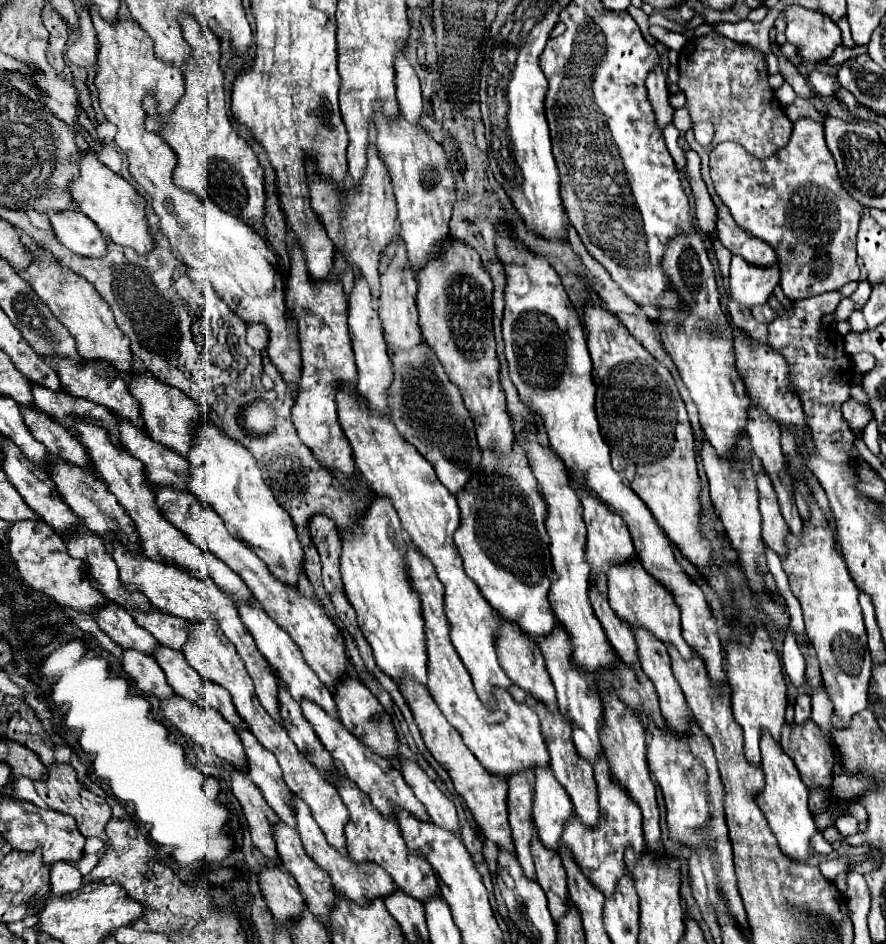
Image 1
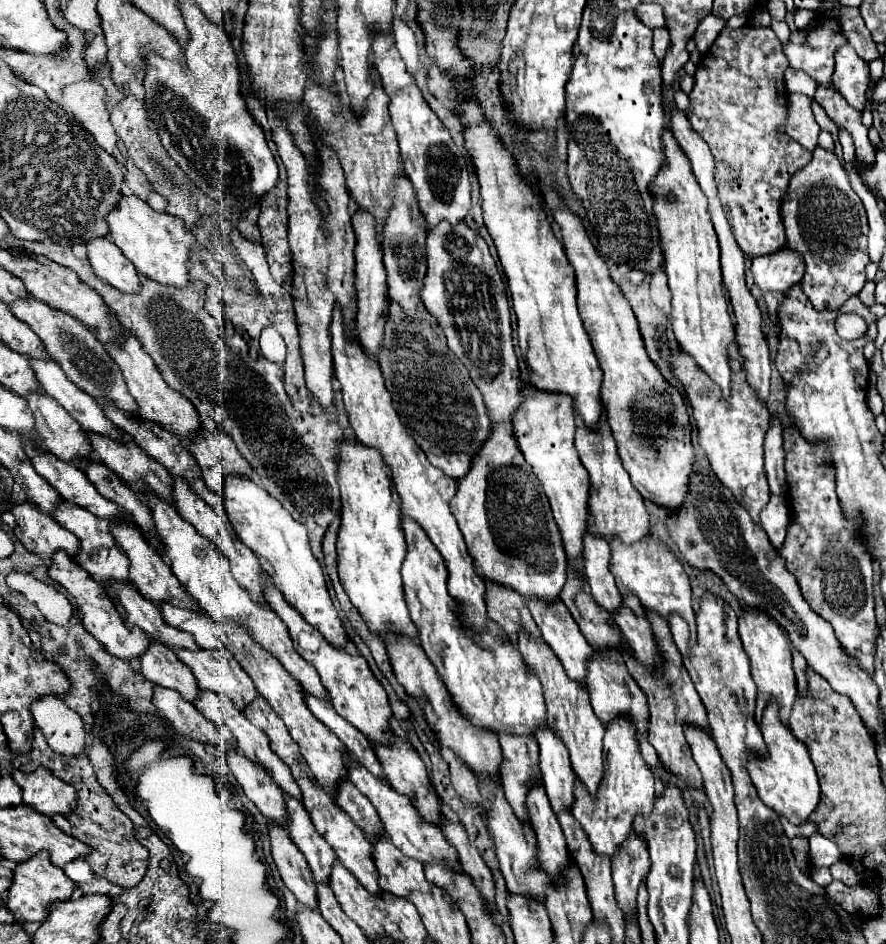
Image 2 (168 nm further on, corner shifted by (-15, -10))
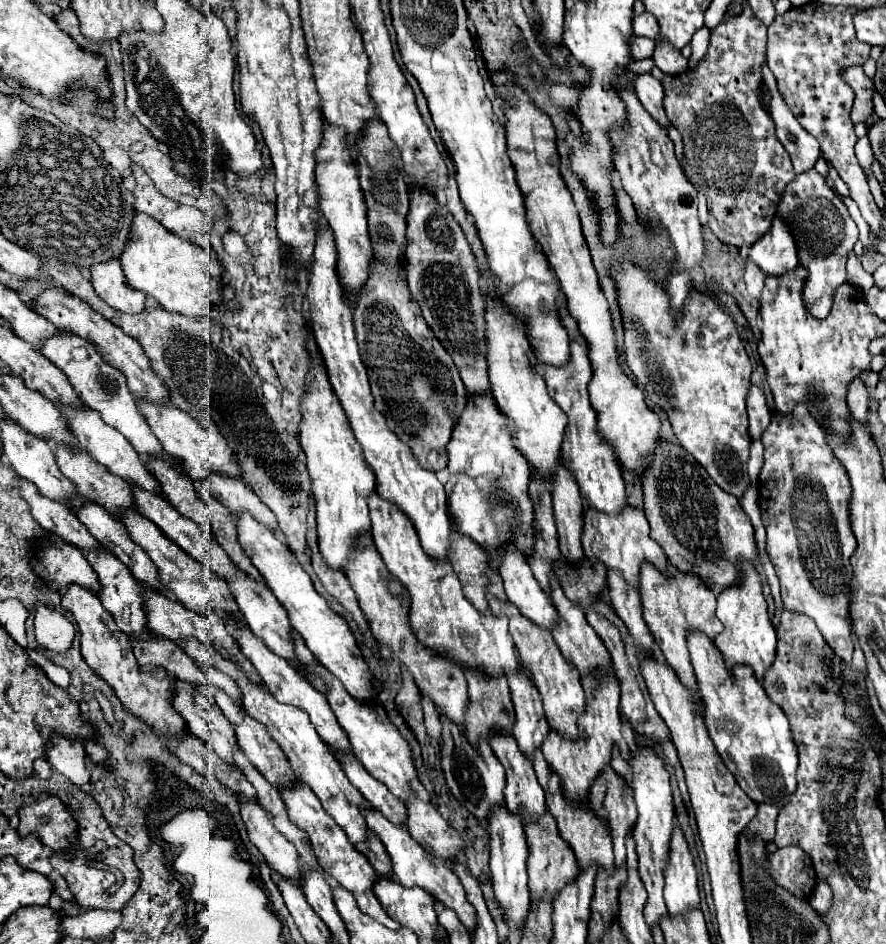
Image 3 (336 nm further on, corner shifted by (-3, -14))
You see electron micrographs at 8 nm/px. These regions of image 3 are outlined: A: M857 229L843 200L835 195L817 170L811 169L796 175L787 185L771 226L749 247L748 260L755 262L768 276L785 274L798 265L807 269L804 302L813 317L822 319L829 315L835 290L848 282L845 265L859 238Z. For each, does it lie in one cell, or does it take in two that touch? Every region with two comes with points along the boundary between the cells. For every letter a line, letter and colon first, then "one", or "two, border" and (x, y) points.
A: two, border (778, 212), (789, 226), (794, 237), (798, 264)

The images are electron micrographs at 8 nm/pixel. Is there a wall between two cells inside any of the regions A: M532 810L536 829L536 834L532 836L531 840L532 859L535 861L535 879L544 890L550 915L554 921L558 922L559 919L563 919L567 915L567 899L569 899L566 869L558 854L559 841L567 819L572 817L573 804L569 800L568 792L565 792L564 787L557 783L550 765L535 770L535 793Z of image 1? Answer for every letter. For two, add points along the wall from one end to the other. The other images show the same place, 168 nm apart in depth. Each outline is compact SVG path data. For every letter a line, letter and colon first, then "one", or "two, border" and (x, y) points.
A: two, border (536, 833), (545, 847), (557, 851)

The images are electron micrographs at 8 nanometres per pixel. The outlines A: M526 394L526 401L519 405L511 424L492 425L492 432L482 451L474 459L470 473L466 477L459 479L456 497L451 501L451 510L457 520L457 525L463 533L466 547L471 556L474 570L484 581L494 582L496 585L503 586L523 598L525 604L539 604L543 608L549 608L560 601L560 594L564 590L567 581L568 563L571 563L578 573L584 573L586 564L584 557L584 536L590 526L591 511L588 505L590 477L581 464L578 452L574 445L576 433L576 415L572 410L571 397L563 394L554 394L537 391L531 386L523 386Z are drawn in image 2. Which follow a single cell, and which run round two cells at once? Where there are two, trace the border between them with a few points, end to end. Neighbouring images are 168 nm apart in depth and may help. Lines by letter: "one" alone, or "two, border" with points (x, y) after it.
A: two, border (511, 424), (518, 448), (539, 480), (540, 486), (546, 495), (568, 562)

